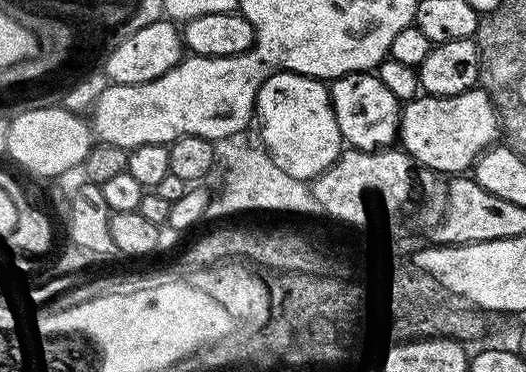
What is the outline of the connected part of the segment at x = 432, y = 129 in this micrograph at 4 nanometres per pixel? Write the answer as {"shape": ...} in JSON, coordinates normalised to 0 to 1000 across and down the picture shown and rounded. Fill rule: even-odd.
{"shape":[[[895,242],[884,247],[882,253],[867,253],[865,258],[812,258],[802,253],[797,255],[797,269],[783,272],[781,280],[774,285],[774,290],[770,282],[770,288],[766,288],[760,301],[760,387],[772,417],[778,419],[781,430],[800,444],[800,449],[804,441],[804,446],[810,449],[804,454],[816,457],[825,468],[850,468],[848,462],[871,462],[863,468],[884,465],[878,460],[882,460],[884,452],[888,460],[888,454],[895,449],[897,435],[909,427],[913,403],[922,403],[941,384],[939,363],[943,363],[947,355],[947,323],[943,315],[939,315],[939,290],[935,282],[922,280],[922,274],[916,272],[916,258],[913,250],[914,245]]]}

